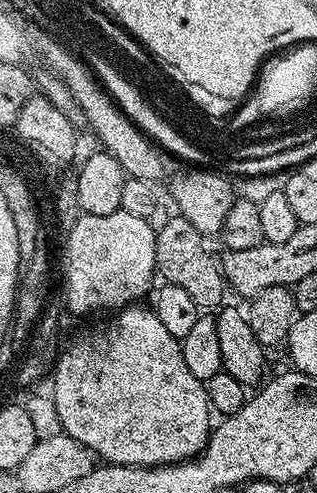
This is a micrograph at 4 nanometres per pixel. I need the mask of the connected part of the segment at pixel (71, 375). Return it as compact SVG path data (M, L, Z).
M127 306L115 311L111 320L105 321L100 333L87 334L83 340L72 342L71 348L64 350L58 360L53 365L52 375L54 374L54 389L52 395L56 414L60 416L60 426L63 433L72 437L76 442L80 442L89 452L94 453L99 461L107 464L123 464L133 468L158 468L161 464L180 464L183 460L192 460L198 453L206 447L206 439L210 437L212 431L212 407L209 396L206 393L206 385L192 370L188 370L188 365L184 362L184 354L179 340L172 334L168 334L168 329L160 323L160 318L149 307Z

